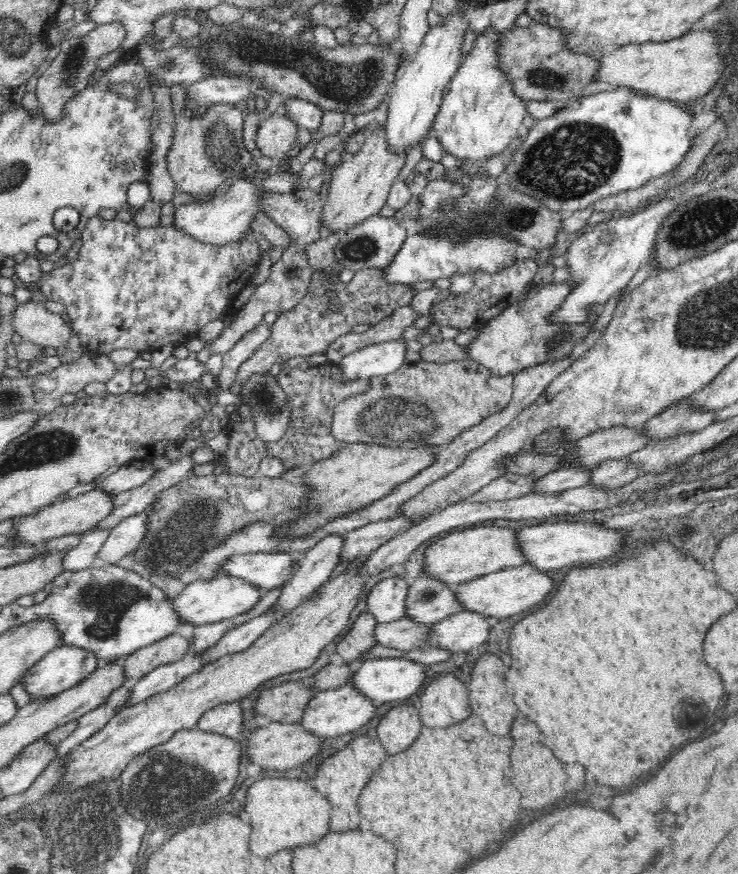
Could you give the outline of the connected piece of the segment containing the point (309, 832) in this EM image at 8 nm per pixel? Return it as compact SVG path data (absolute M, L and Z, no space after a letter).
M272 774L248 788L246 812L251 818L250 850L268 856L280 848L295 849L319 841L329 831L331 804L311 782Z

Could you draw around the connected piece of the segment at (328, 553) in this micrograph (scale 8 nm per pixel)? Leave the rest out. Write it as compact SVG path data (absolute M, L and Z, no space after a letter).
M326 535L318 544L307 550L304 559L298 562L297 571L292 578L281 586L280 598L267 612L282 609L284 614L288 614L304 599L310 597L320 584L329 580L332 571L340 563L344 544L344 536Z

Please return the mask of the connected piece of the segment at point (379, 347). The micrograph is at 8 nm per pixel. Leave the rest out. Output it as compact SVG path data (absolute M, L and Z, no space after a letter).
M399 339L362 346L340 360L341 378L362 380L386 376L405 364L406 348L405 342Z

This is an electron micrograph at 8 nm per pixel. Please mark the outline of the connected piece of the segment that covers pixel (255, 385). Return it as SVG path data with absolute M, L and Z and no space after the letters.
M269 372L252 376L237 397L239 404L248 404L254 420L253 433L266 442L281 439L287 429L291 410L288 395Z

